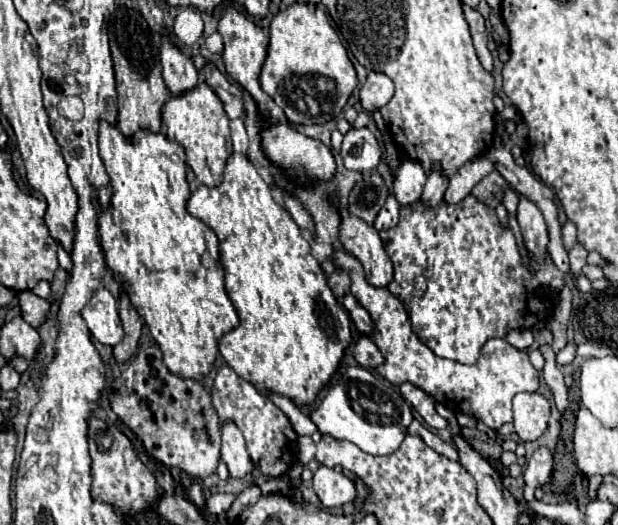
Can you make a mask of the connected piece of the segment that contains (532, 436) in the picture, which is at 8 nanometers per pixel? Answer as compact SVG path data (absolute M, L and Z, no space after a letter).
M518 393L514 397L514 431L520 441L536 441L548 427L550 403L540 393Z

